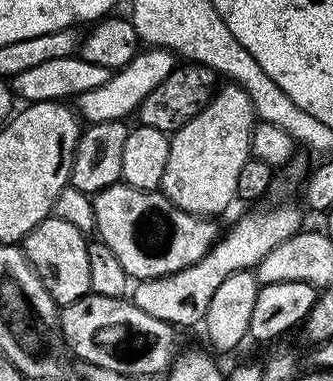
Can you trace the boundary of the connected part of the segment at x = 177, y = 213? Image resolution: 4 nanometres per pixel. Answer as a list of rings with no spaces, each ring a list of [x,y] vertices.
[[[119,183],[104,187],[104,191],[93,194],[92,200],[97,236],[112,247],[124,271],[138,281],[172,275],[196,263],[220,236],[217,220],[197,217],[176,207],[160,191],[147,191]]]

